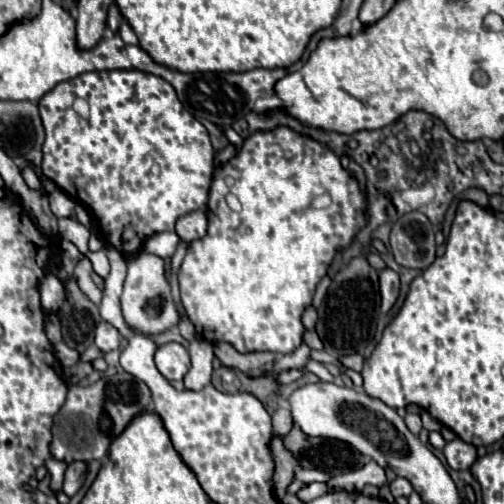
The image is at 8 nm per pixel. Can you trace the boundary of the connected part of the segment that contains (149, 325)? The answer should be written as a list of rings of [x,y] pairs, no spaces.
[[[139,252],[127,262],[127,278],[121,294],[121,308],[129,328],[135,332],[143,332],[145,336],[163,334],[181,322],[181,312],[171,296],[171,284],[165,276],[163,258],[149,252]]]

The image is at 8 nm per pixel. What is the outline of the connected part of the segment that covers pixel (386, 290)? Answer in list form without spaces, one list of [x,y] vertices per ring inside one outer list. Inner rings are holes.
[[[385,268],[379,272],[381,282],[381,312],[387,314],[399,296],[399,276],[397,272]]]

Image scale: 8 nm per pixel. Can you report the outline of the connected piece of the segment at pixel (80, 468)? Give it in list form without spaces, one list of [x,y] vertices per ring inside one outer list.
[[[73,462],[65,470],[65,480],[63,480],[63,492],[71,498],[83,484],[87,474],[87,464],[85,462]]]

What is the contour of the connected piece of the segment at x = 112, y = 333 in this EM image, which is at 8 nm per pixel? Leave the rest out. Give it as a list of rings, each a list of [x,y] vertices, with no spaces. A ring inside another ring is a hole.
[[[101,322],[99,326],[97,326],[97,332],[95,332],[95,346],[105,354],[105,352],[111,352],[111,350],[117,350],[119,348],[119,340],[121,340],[121,336],[119,336],[119,332],[111,326],[111,324],[107,324],[107,322]]]

